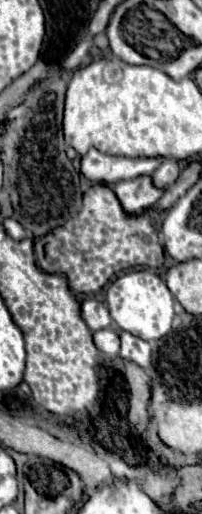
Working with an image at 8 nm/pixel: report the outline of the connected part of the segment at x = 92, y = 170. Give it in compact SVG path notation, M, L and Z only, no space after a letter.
M90 149L82 159L80 159L80 171L86 179L94 183L106 183L114 185L124 179L136 179L140 175L152 175L156 167L164 159L130 159L130 157L112 157L104 155L96 149Z

